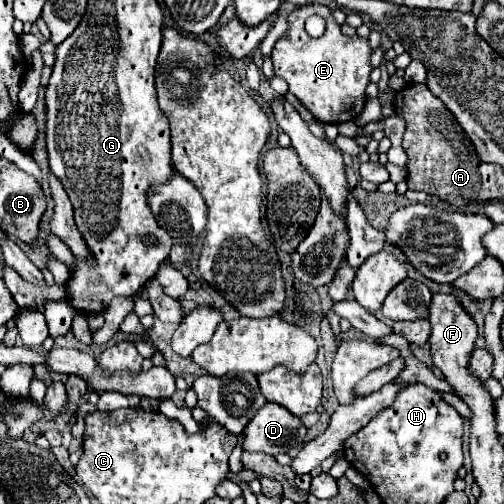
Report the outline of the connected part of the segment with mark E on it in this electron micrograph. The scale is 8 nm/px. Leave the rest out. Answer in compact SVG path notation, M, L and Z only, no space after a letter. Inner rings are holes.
M309 4L293 10L287 16L287 22L287 34L275 42L271 52L275 76L283 78L289 84L289 92L293 92L319 122L341 124L357 118L357 114L361 114L365 106L365 88L371 74L371 48L367 38L341 34L341 26L335 22L331 10L319 4ZM313 14L321 14L327 20L327 30L321 38L311 38L305 32L305 20Z

